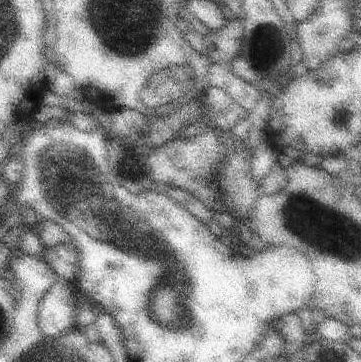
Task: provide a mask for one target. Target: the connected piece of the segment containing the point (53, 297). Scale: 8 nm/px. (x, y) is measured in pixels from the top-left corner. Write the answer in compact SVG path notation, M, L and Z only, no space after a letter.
M57 280L39 306L39 328L45 334L45 340L59 338L73 330L77 324L77 314L71 286Z

